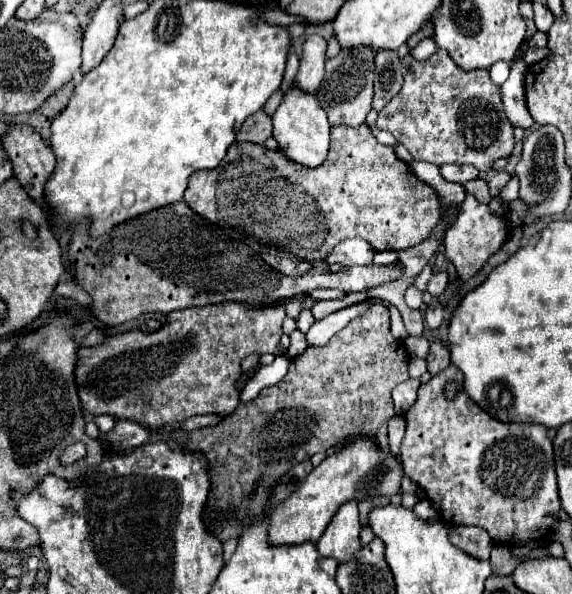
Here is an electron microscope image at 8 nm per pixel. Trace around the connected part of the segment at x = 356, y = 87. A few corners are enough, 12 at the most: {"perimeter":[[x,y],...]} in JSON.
{"perimeter":[[374,50],[326,62],[318,100],[330,124],[360,126],[372,110]]}

